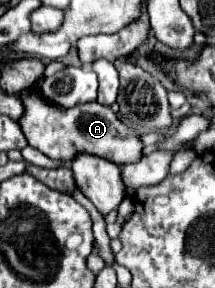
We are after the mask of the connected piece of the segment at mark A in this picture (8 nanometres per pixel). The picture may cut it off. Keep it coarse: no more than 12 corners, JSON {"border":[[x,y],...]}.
{"border":[[37,88],[19,120],[33,148],[51,160],[79,154],[117,166],[139,162],[139,132],[109,106],[67,112]]}

